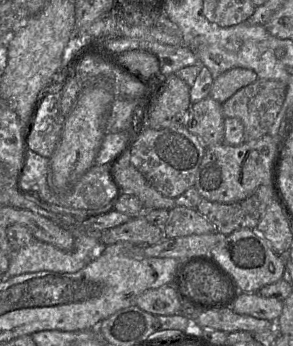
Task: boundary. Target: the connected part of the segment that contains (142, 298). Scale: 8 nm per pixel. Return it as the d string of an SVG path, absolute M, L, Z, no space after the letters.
M168 284L146 290L136 298L135 305L153 315L170 316L180 314L181 298Z

